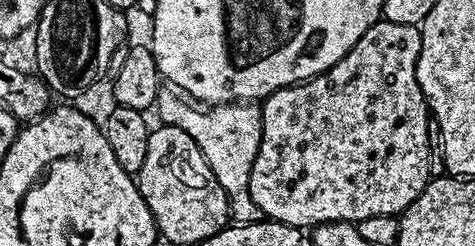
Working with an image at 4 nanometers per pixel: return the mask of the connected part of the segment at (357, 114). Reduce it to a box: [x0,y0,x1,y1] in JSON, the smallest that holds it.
[250,20,430,228]

